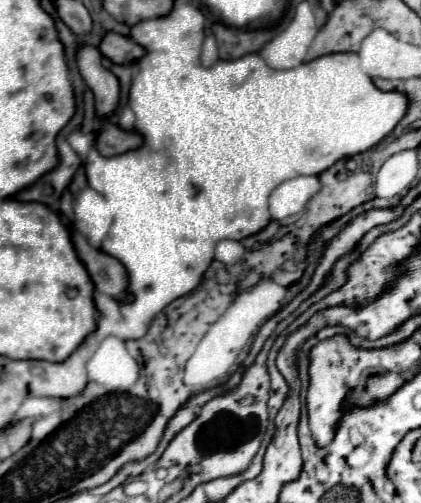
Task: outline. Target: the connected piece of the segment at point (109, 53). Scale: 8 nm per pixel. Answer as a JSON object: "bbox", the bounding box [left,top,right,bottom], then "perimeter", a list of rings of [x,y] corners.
{"bbox":[100,31,144,63],"perimeter":[[[108,31],[102,37],[100,53],[108,57],[112,63],[132,63],[130,59],[140,59],[144,55],[144,49],[138,43],[134,43],[132,39],[122,37],[114,31]]]}

